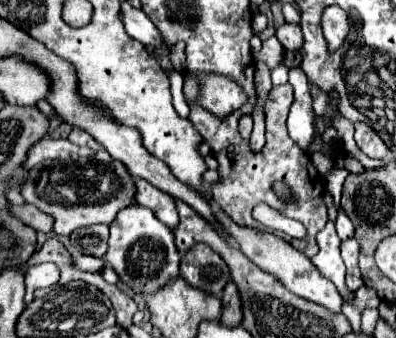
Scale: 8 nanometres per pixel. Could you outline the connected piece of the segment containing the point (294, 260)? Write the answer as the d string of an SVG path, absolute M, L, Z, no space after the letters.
M212 204L212 210L216 212L216 218L220 220L220 224L224 224L224 232L228 232L228 236L240 246L240 250L248 256L248 260L252 260L258 268L274 274L292 294L296 294L304 300L316 302L316 304L328 308L334 314L340 312L340 308L342 308L340 294L336 292L336 288L332 288L332 284L328 284L328 280L324 280L324 276L320 276L316 272L316 268L312 268L312 264L308 264L308 258L302 252L298 252L286 240L282 240L274 234L260 232L260 230L254 230L254 228L240 228L238 224L232 224L232 220L228 220L228 216L224 216L224 212L220 212L216 208L216 204Z

